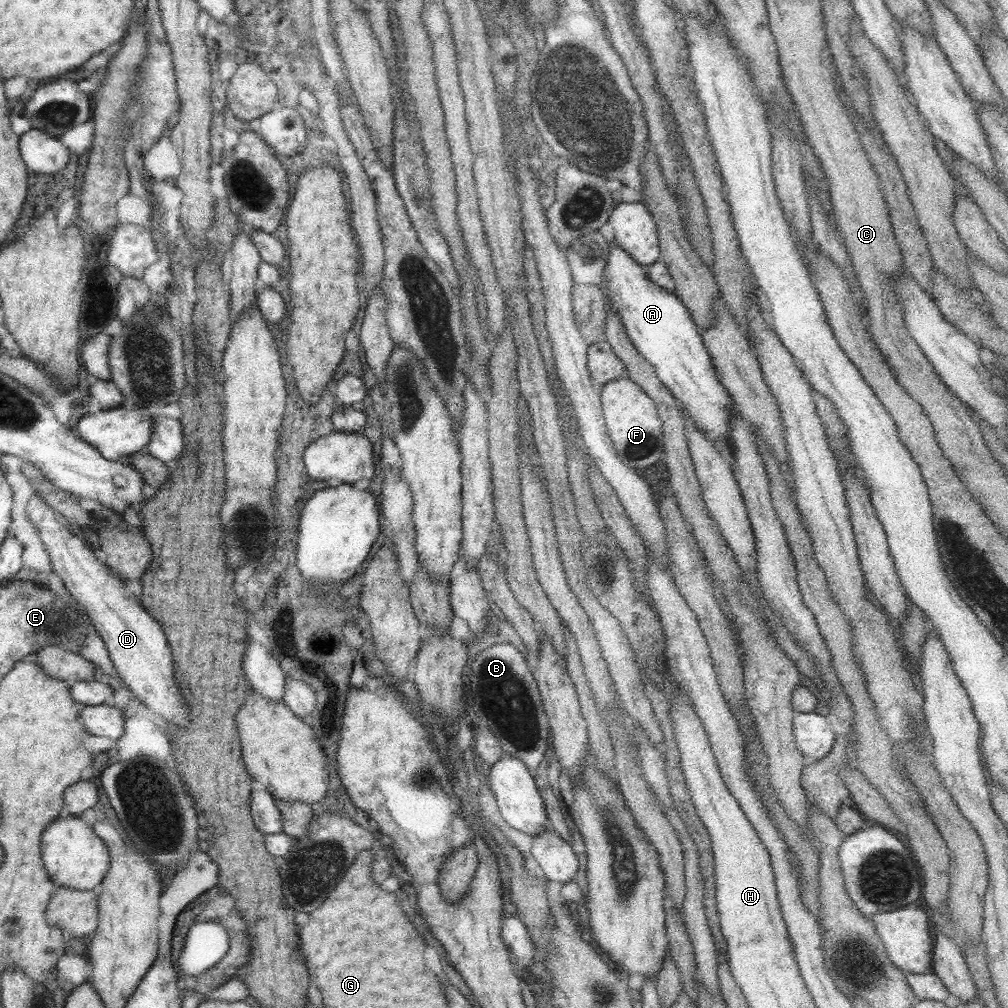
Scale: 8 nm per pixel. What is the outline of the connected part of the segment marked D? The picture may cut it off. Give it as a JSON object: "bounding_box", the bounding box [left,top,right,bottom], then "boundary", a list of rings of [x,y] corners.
{"bounding_box":[24,494,188,727],"boundary":[[[32,494],[24,506],[25,518],[35,528],[49,565],[61,580],[65,590],[86,614],[94,631],[101,637],[113,670],[122,686],[130,691],[132,699],[157,713],[162,725],[182,727],[188,712],[173,680],[173,661],[167,639],[156,620],[131,596],[123,596],[119,581],[109,576],[105,564],[99,564],[84,538],[71,534],[62,519],[36,495]]]}

